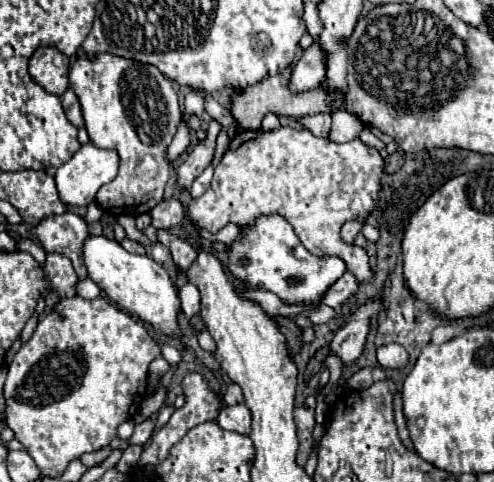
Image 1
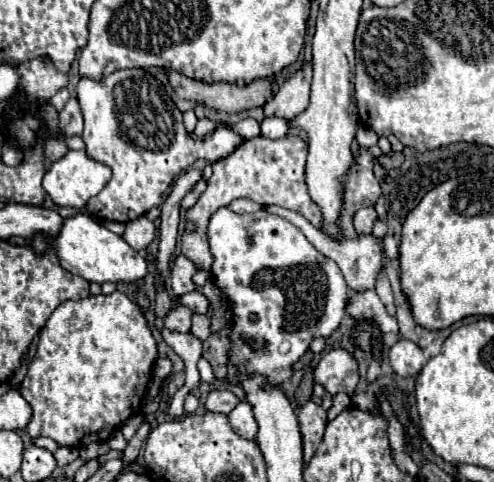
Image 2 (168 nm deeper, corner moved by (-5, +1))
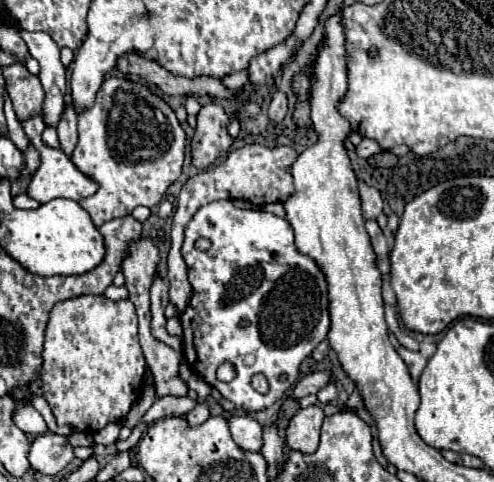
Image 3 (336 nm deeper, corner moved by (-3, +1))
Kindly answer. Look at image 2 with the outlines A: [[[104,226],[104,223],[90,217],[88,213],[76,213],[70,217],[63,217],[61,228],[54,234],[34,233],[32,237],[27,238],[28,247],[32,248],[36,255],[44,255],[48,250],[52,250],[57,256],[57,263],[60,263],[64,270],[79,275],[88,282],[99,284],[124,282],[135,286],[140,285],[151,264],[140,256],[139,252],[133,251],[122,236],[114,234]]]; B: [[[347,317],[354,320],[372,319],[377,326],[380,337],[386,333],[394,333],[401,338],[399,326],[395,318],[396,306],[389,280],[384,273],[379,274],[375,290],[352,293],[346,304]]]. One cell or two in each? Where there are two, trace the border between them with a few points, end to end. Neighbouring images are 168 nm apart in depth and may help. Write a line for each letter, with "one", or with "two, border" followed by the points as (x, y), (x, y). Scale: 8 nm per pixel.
A: one
B: two, border (375, 290), (374, 292), (385, 310), (394, 317)

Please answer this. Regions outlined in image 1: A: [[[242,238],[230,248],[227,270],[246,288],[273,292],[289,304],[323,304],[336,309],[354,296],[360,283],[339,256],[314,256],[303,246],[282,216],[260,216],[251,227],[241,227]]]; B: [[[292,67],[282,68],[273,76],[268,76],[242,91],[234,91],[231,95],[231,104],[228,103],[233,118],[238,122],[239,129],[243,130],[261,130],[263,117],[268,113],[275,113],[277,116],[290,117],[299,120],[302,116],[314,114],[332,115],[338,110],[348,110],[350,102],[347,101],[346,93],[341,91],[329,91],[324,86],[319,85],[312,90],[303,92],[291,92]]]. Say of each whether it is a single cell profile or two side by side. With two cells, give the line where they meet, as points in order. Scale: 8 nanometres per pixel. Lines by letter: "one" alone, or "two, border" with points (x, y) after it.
A: two, border (347, 271), (322, 294), (320, 303)
B: one

